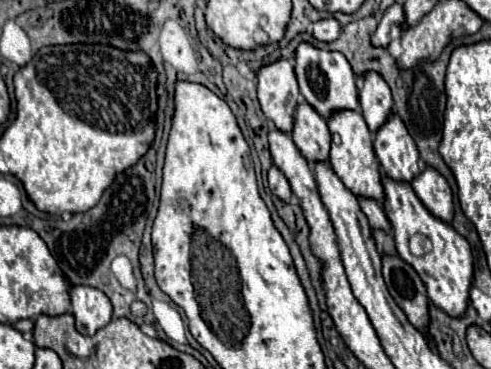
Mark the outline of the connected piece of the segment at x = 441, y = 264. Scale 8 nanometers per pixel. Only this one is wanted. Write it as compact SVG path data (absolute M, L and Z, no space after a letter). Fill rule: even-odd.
M382 173L382 187L384 187L382 209L392 225L398 255L408 265L412 265L414 271L420 275L422 283L426 285L428 299L436 307L442 307L442 311L446 311L448 315L462 315L462 311L466 311L468 289L472 285L472 251L468 241L460 233L456 233L450 223L434 217L414 195L414 189L406 181L396 181L386 173ZM418 233L426 235L432 241L432 251L428 251L422 257L410 253L410 237Z

